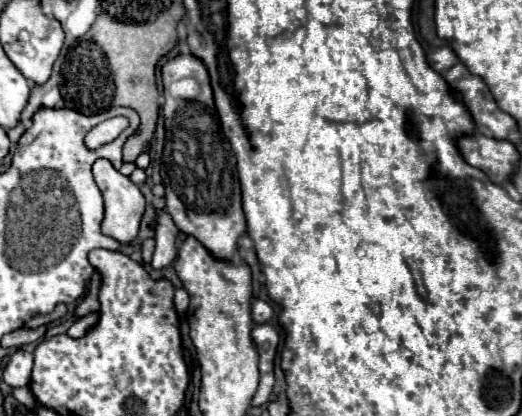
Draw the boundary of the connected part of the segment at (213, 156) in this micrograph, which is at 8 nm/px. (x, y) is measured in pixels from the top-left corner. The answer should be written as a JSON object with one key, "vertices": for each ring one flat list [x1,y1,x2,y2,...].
{"vertices":[[178,55,162,67,162,81,166,89,184,77,194,77,200,85,200,93,192,101,180,101,166,95,166,103,162,107,166,143,160,173,162,185,166,187,166,209,184,235,192,235,204,243,216,259,228,259,230,263,238,251,238,239,246,233,236,157,220,129,218,115,214,113,216,109,204,63,192,55]]}

